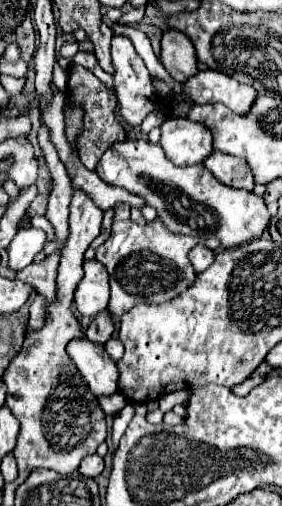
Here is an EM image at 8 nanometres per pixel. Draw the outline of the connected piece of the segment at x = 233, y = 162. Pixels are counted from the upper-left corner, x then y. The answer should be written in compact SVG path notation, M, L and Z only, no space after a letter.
M214 151L204 161L204 167L216 179L220 179L224 185L230 185L230 187L236 187L236 189L248 189L248 191L252 191L252 187L254 187L252 171L250 171L250 167L248 167L248 163L244 159L230 157L226 153Z

